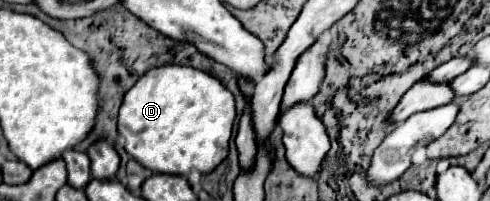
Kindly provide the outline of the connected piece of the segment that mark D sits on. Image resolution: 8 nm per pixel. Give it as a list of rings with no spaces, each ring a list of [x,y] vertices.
[[[160,66],[148,70],[124,96],[118,114],[118,134],[126,140],[126,152],[154,174],[188,176],[192,170],[200,174],[212,172],[228,156],[232,126],[236,118],[236,100],[222,82],[202,70],[190,66]]]

